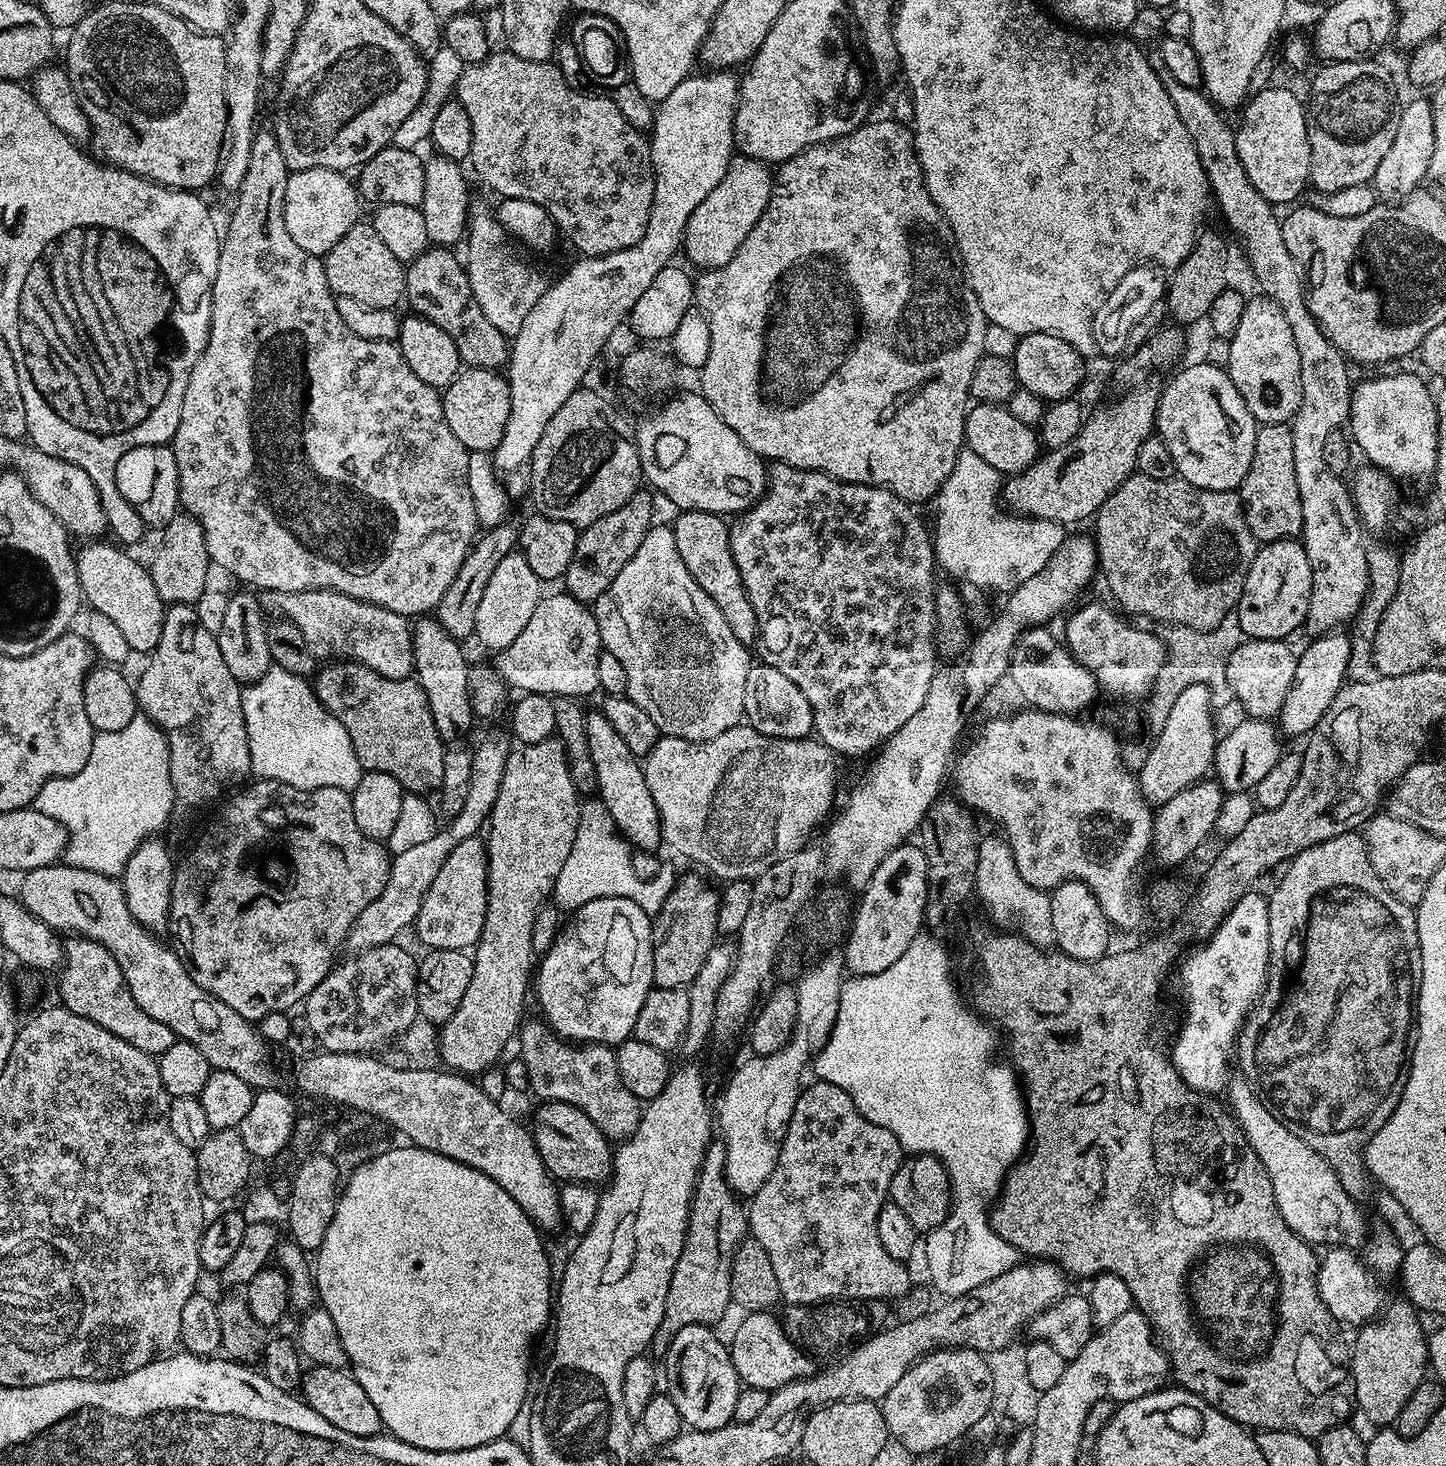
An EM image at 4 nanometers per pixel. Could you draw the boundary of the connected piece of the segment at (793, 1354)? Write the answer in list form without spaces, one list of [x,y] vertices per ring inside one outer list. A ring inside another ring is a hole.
[[[771,1311],[748,1312],[745,1320],[736,1328],[730,1340],[730,1351],[734,1370],[740,1375],[741,1385],[750,1388],[766,1388],[775,1390],[786,1386],[792,1380],[800,1380],[803,1376],[811,1376],[814,1371],[813,1357],[798,1347],[784,1331],[779,1315]]]

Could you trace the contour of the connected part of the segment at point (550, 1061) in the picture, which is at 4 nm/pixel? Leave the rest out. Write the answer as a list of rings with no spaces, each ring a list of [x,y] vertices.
[[[525,1019],[518,1029],[518,1044],[520,1040],[520,1051],[518,1056],[525,1062],[528,1071],[528,1082],[530,1092],[536,1096],[541,1096],[541,1101],[564,1102],[582,1110],[599,1128],[604,1131],[605,1136],[609,1138],[627,1138],[632,1135],[632,1131],[638,1126],[640,1114],[642,1111],[641,1101],[636,1099],[630,1090],[622,1082],[618,1074],[618,1062],[616,1053],[606,1044],[586,1044],[583,1046],[573,1046],[557,1036],[543,1019],[537,1020]]]

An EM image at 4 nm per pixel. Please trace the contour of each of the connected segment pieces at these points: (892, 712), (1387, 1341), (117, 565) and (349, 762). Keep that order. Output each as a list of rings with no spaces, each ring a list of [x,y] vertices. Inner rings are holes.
[[[773,463],[768,468],[768,486],[758,503],[739,513],[731,521],[728,537],[742,586],[754,606],[758,618],[759,659],[774,666],[802,690],[806,702],[810,702],[812,726],[821,744],[825,744],[837,757],[864,756],[875,753],[889,736],[893,736],[926,702],[926,690],[938,667],[936,635],[936,549],[930,528],[916,517],[917,509],[906,500],[899,500],[890,490],[871,488],[865,484],[845,484],[828,476],[825,472],[810,472],[807,468],[795,468],[789,464]]]
[[[1399,1299],[1394,1301],[1389,1308],[1387,1305],[1379,1318],[1365,1323],[1357,1331],[1361,1332],[1356,1336],[1356,1349],[1352,1352],[1352,1364],[1350,1363],[1352,1384],[1356,1388],[1355,1407],[1359,1411],[1360,1408],[1364,1411],[1364,1416],[1370,1423],[1380,1424],[1376,1426],[1395,1425],[1392,1423],[1399,1418],[1400,1411],[1411,1402],[1412,1395],[1419,1390],[1420,1383],[1424,1380],[1424,1372],[1426,1376],[1430,1368],[1428,1363],[1428,1342],[1426,1331],[1424,1332],[1423,1326],[1420,1325],[1419,1318],[1421,1319],[1421,1317],[1418,1315],[1417,1309],[1413,1308],[1407,1299]]]
[[[88,542],[84,549],[75,553],[76,573],[80,579],[80,590],[87,607],[93,612],[114,618],[114,623],[122,629],[129,649],[133,653],[151,654],[162,638],[164,621],[164,599],[154,590],[152,573],[132,556],[127,556],[123,547],[104,542]]]
[[[268,668],[242,692],[242,710],[250,742],[252,772],[295,788],[356,788],[362,775],[346,726],[320,705],[313,685],[290,670]]]

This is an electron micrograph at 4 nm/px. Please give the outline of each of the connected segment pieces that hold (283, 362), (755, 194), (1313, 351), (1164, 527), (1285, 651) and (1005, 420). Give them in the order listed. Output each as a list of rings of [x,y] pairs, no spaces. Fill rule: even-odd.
[[[271,130],[257,131],[252,138],[250,166],[246,170],[246,178],[238,189],[240,197],[237,198],[236,205],[232,208],[232,217],[228,220],[228,232],[226,228],[222,236],[218,274],[214,274],[214,286],[212,287],[212,325],[208,335],[208,345],[204,347],[204,353],[200,355],[190,374],[190,382],[186,386],[186,394],[182,398],[182,414],[178,418],[178,430],[170,441],[174,462],[178,462],[180,506],[187,515],[193,516],[202,526],[209,561],[215,567],[217,564],[218,567],[225,568],[230,575],[237,576],[244,583],[241,585],[247,586],[249,589],[265,588],[268,592],[276,592],[275,594],[305,592],[306,590],[330,590],[331,592],[341,592],[350,598],[358,598],[371,604],[377,604],[386,610],[394,610],[394,614],[420,618],[425,614],[435,613],[439,602],[442,601],[443,594],[449,589],[455,575],[458,574],[459,567],[462,566],[463,560],[478,536],[474,498],[471,496],[470,483],[467,482],[469,450],[466,446],[462,446],[462,442],[458,442],[458,438],[454,438],[454,430],[450,430],[450,426],[446,426],[446,414],[444,413],[444,401],[441,393],[437,389],[431,388],[426,382],[422,382],[422,378],[418,378],[418,374],[414,374],[414,370],[410,370],[410,366],[406,366],[406,358],[402,358],[399,347],[393,342],[370,342],[366,338],[358,338],[358,334],[354,334],[354,330],[350,330],[350,326],[346,326],[346,322],[342,322],[342,314],[338,314],[336,297],[332,295],[330,286],[326,282],[323,259],[314,254],[306,254],[306,250],[302,250],[302,246],[298,246],[298,242],[294,242],[294,238],[290,238],[290,230],[286,230],[284,199],[286,198],[286,182],[289,175],[290,170],[282,158],[278,138]]]
[[[733,155],[722,182],[718,182],[718,186],[714,186],[714,190],[702,198],[698,210],[690,214],[690,222],[684,231],[683,255],[688,255],[689,262],[697,264],[700,270],[726,266],[742,242],[746,242],[746,234],[750,234],[758,218],[762,218],[772,197],[773,187],[774,172],[765,161]]]
[[[1175,78],[1168,80],[1165,90],[1166,94],[1170,94],[1170,102],[1174,102],[1174,110],[1178,110],[1178,118],[1182,118],[1182,126],[1186,126],[1186,134],[1190,134],[1194,142],[1194,150],[1198,150],[1202,170],[1206,170],[1206,178],[1212,188],[1215,207],[1216,204],[1220,207],[1229,230],[1236,235],[1260,283],[1259,291],[1268,299],[1278,302],[1282,314],[1286,314],[1290,335],[1294,337],[1294,347],[1298,350],[1298,370],[1302,370],[1302,402],[1290,421],[1290,427],[1294,438],[1294,478],[1298,478],[1298,494],[1302,502],[1302,543],[1306,558],[1310,558],[1312,571],[1306,628],[1312,631],[1313,637],[1322,636],[1339,629],[1339,624],[1347,625],[1355,621],[1369,589],[1367,547],[1364,542],[1366,532],[1356,512],[1349,485],[1341,476],[1334,474],[1330,466],[1326,466],[1325,457],[1326,437],[1341,431],[1352,415],[1354,380],[1348,377],[1350,364],[1338,346],[1326,338],[1322,326],[1318,326],[1310,314],[1302,268],[1297,257],[1286,250],[1280,229],[1281,217],[1276,217],[1277,209],[1266,198],[1262,198],[1258,190],[1254,190],[1254,182],[1250,182],[1242,166],[1242,158],[1238,158],[1233,125],[1224,121],[1225,113],[1200,88],[1182,86],[1182,82]]]
[[[1127,476],[1118,490],[1106,498],[1094,517],[1096,559],[1112,596],[1128,612],[1161,620],[1164,626],[1180,625],[1196,631],[1212,631],[1240,601],[1242,586],[1258,551],[1258,541],[1246,526],[1240,493],[1202,490],[1190,482],[1173,478]]]
[[[1245,639],[1232,654],[1228,665],[1225,667],[1224,680],[1226,684],[1236,691],[1235,703],[1244,707],[1245,714],[1253,720],[1272,720],[1279,717],[1280,707],[1286,698],[1286,690],[1290,690],[1290,682],[1294,682],[1294,670],[1296,669],[1297,653],[1292,652],[1288,642],[1284,640],[1253,640]]]
[[[976,402],[969,407],[964,418],[964,443],[967,451],[978,454],[982,462],[990,462],[990,466],[1005,477],[1026,471],[1042,452],[1037,429],[1026,422],[1018,422],[1007,407],[998,404]]]

